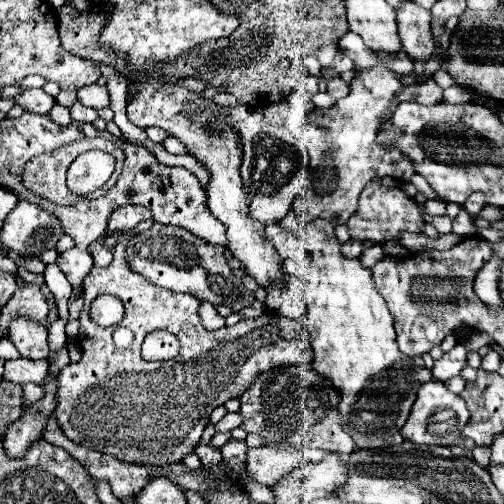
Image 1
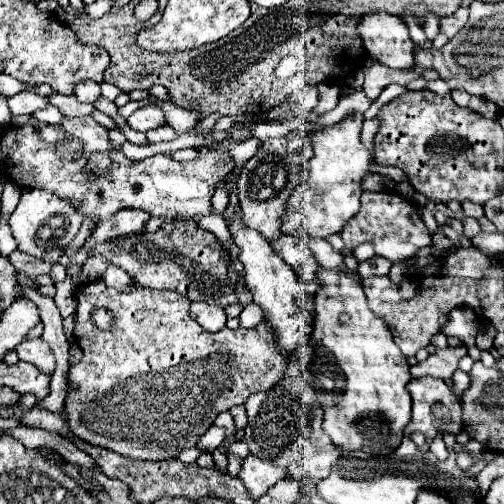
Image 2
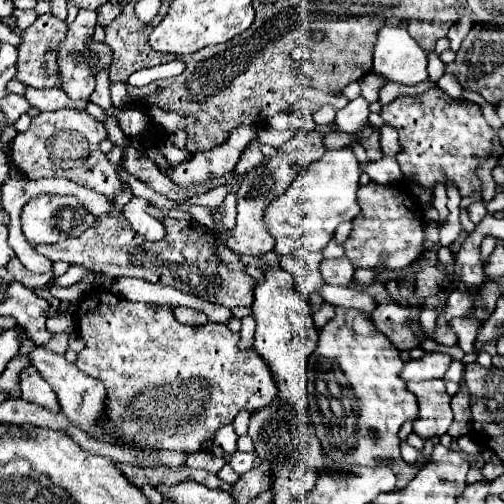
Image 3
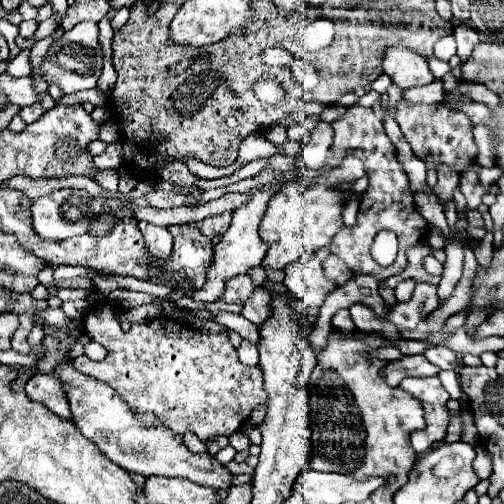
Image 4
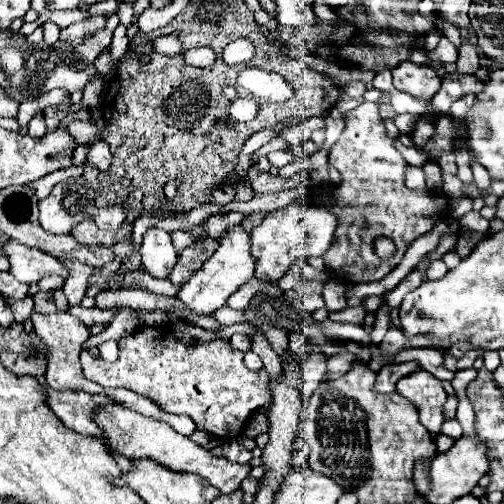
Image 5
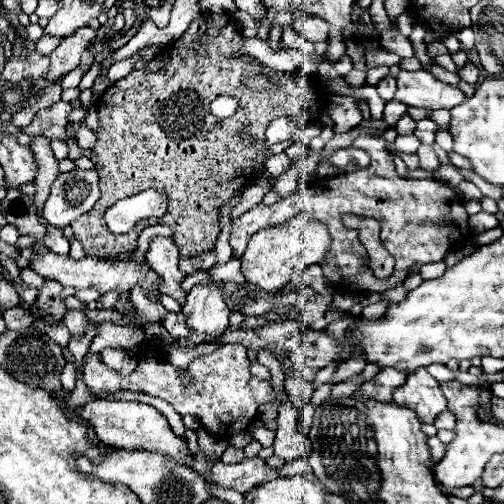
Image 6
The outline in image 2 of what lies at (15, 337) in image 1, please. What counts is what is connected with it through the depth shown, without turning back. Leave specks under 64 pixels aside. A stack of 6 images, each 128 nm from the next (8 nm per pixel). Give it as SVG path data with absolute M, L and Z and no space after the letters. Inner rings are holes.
M34 338L34 340L22 340L16 348L18 356L22 362L30 362L34 364L40 372L52 376L56 370L56 360L54 354L50 350L48 344L44 344L42 338Z

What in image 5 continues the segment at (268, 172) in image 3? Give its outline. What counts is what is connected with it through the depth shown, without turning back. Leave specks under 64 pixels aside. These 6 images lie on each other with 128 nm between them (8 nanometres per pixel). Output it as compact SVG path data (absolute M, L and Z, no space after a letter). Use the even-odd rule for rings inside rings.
M332 108L328 114L326 114L326 142L324 142L324 148L330 150L332 144L338 140L340 132L344 130L344 114L338 110L338 108ZM234 226L234 228L230 228L230 232L226 236L220 238L220 246L212 254L212 258L208 258L204 262L204 266L182 286L182 290L178 292L178 298L194 314L210 316L210 314L214 314L214 310L222 308L226 304L226 300L242 284L246 284L252 276L254 276L254 260L250 254L250 236L242 226Z

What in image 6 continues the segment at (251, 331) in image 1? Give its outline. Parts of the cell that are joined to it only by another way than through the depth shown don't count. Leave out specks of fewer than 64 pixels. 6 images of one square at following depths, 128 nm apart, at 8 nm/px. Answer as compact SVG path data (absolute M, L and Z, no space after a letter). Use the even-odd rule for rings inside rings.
M224 344L216 352L196 358L188 366L188 372L192 374L192 382L184 386L182 380L178 378L178 368L166 360L158 360L158 356L152 356L152 360L142 358L130 376L122 376L110 370L100 360L100 356L88 354L84 362L84 382L92 394L112 394L118 390L132 390L132 392L158 396L168 404L172 404L172 408L178 414L196 416L208 432L220 438L230 438L232 434L246 430L250 426L250 420L256 416L258 406L272 402L276 398L270 382L252 376L248 366L250 360L242 344Z

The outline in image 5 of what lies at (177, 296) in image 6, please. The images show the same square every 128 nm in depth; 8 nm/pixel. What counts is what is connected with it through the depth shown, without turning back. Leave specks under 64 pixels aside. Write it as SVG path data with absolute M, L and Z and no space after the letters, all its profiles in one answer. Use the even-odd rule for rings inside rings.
M150 228L142 240L142 264L152 278L168 278L176 264L176 250L172 246L170 234L160 228Z

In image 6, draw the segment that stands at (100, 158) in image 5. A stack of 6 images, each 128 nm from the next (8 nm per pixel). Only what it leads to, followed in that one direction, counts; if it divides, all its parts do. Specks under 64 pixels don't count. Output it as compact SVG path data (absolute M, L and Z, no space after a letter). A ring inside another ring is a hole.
M74 124L74 136L76 136L76 141L81 148L93 148L94 142L96 142L96 134L86 128L84 124Z

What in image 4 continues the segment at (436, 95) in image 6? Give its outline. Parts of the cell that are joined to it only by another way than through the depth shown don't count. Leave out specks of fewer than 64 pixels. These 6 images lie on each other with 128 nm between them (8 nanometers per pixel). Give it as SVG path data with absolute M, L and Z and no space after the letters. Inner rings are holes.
M404 46L388 48L382 68L392 78L392 82L400 88L424 86L436 80L428 68L426 58Z

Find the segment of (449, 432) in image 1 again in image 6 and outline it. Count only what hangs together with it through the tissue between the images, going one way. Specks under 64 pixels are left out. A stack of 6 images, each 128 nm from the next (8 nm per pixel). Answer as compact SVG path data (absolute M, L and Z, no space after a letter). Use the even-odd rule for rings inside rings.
M418 368L418 372L408 376L406 384L394 390L392 402L412 408L418 420L426 424L432 424L436 416L446 410L446 398L440 384L426 372L426 368Z

